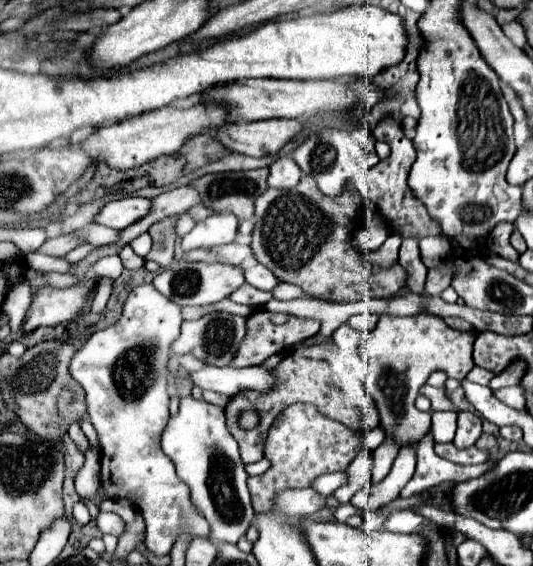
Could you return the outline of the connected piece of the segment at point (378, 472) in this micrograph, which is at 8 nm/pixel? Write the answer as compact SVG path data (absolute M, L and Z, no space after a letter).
M385 438L383 444L373 452L373 472L371 472L371 484L379 484L391 470L393 460L399 452L397 442L393 442L393 438Z

